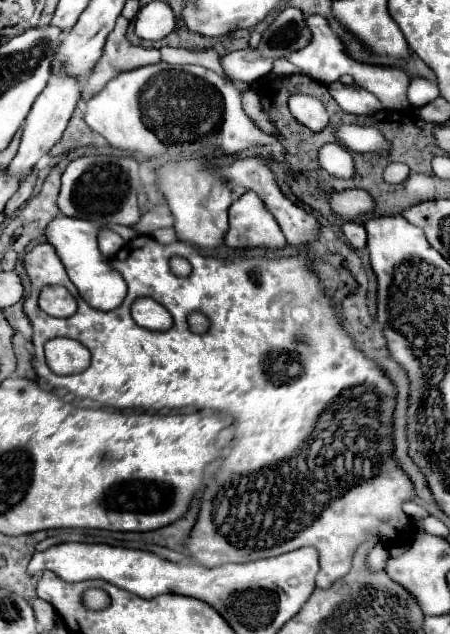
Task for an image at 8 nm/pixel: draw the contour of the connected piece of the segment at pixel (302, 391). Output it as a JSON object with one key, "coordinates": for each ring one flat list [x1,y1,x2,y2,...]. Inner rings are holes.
{"coordinates":[[139,235,133,241,129,241,113,259,113,267,117,271,121,271,121,275,125,277,127,285,129,285,129,293,127,299,113,311,99,311,89,307,81,295,77,293,75,285,71,283,71,279,67,277,67,271,63,267,63,263,59,261,55,249,49,243,39,243,35,245,31,251,27,251,21,257,21,263,29,275,31,281,31,295,25,299,23,303,23,311,27,315,27,319,33,325,33,345,35,345,35,371,39,373,39,377,47,379,53,387,63,387,71,393,75,393,77,397,87,397,93,401,99,401,103,405,111,405,115,409,125,409,125,407,143,407,143,409,177,409,177,407,197,407,197,409,211,409,211,411,219,411,219,413,229,413,231,415,231,425,235,429,235,443,231,447,231,453,223,459,223,465,217,473,217,477,203,487,203,499,201,499,201,513,197,519,195,529,191,531,191,537,187,537,187,553,201,565,205,567,219,567,225,563,247,563,247,561,255,561,255,559,265,559,265,557,277,557,281,553,287,551,295,551,299,547,315,547,321,555,321,569,319,575,315,579,315,585,319,589,327,589,331,587,331,583,343,579,343,575,347,575,347,571,351,571,351,563,355,557,355,551,359,549,359,545,363,545,367,541,369,535,375,535,377,539,381,539,387,547,389,545,403,545,411,539,413,535,413,527,411,527,411,517,403,513,403,503,411,501,415,497,413,493,413,483,409,479,409,475,399,467,395,455,393,455,393,411,397,405,397,389,393,385,393,381,387,377,387,373,379,367,379,363,375,363,373,359,365,357,363,351,357,347,357,343,353,341,353,337,345,331,341,315,337,313,337,307,333,303,331,297,327,297,325,287,321,277,311,269,313,261,309,259,307,253,297,253,291,257,279,257,279,259,269,259,269,257,231,257,231,259,219,259,219,257,203,257,199,253,199,249,191,243,183,243,183,241,173,241,169,245,161,245,159,241,155,241,149,235],[173,255,181,255,191,263,191,275,189,277,177,277,171,273,169,267,169,259],[43,285,63,285,67,287,73,297,79,303,79,309,75,315,67,317,67,319,55,319,49,317,47,313,43,313,37,305,37,297,39,297,39,289],[137,297,153,297,155,301,159,301,171,315,173,315,173,327,169,331,149,331,139,327,131,313,129,307],[191,311,201,311,209,317,211,327,207,333,197,335,187,327,187,315],[53,337,69,337,69,339,77,339,79,343,83,343,89,351,91,351,91,365,77,375,55,375,43,357,43,345,45,339,53,339]]}

